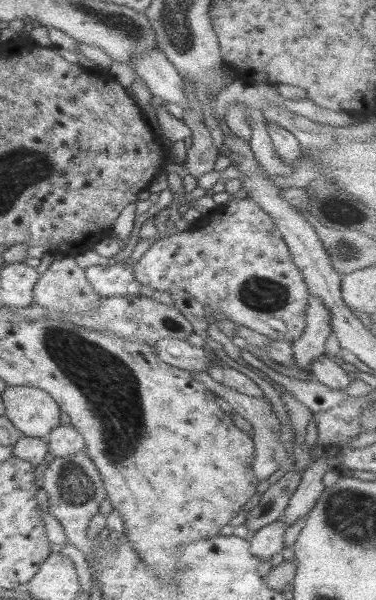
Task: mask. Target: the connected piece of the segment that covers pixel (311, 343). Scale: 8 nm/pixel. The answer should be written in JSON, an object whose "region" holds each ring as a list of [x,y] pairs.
{"region":[[[310,292],[306,310],[306,327],[303,334],[293,343],[292,349],[296,363],[312,378],[313,382],[317,380],[310,370],[310,362],[326,353],[326,340],[333,334],[331,319],[331,311],[316,294]]]}

